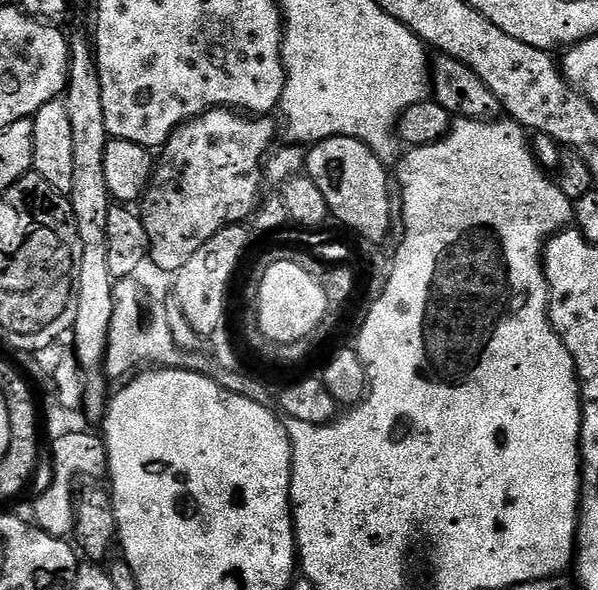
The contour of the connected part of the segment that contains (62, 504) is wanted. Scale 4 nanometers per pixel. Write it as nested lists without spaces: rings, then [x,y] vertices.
[[[73,430],[70,434],[61,434],[53,442],[53,479],[49,482],[49,487],[37,498],[37,503],[33,506],[33,518],[37,529],[47,532],[56,538],[68,539],[75,530],[75,515],[73,512],[73,495],[75,493],[75,479],[80,476],[82,479],[100,479],[106,473],[109,465],[109,453],[105,450],[104,437],[93,434],[84,434],[81,430]]]

